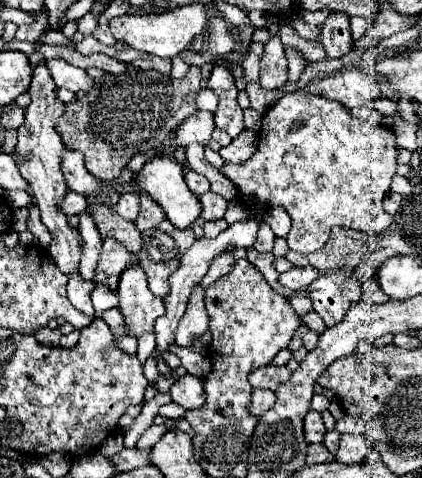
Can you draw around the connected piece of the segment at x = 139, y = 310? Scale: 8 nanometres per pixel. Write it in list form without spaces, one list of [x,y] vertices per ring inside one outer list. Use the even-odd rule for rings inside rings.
[[[129,266],[121,274],[117,296],[117,308],[123,312],[129,336],[139,338],[145,332],[153,332],[153,322],[165,314],[163,300],[149,290],[145,272],[139,266]]]

